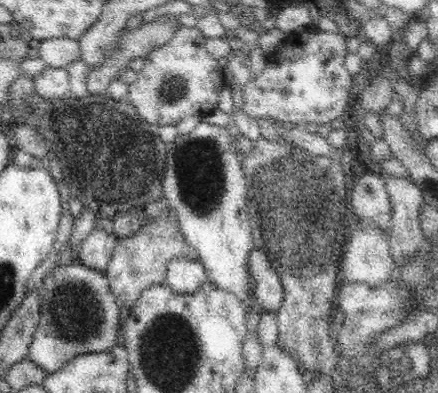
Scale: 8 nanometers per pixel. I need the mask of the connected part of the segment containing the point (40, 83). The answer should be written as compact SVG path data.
M46 67L32 82L37 98L49 101L49 104L71 95L68 72L64 69Z

